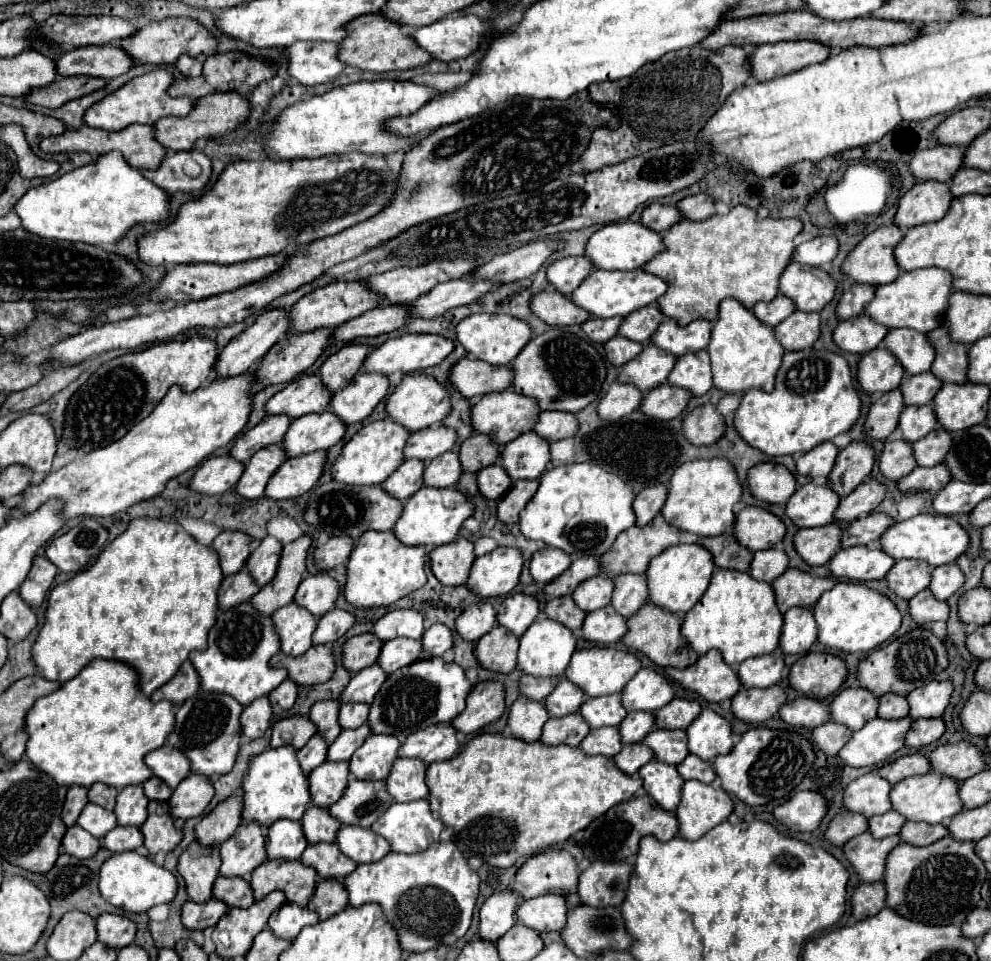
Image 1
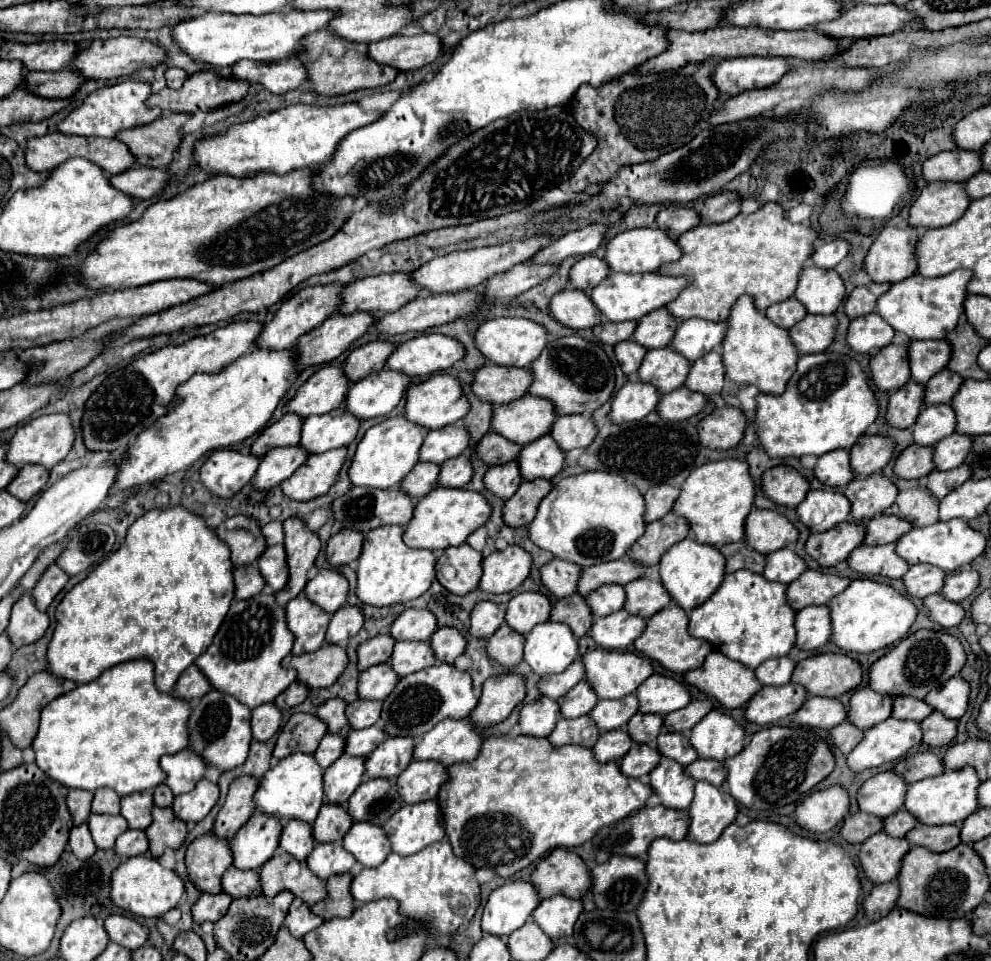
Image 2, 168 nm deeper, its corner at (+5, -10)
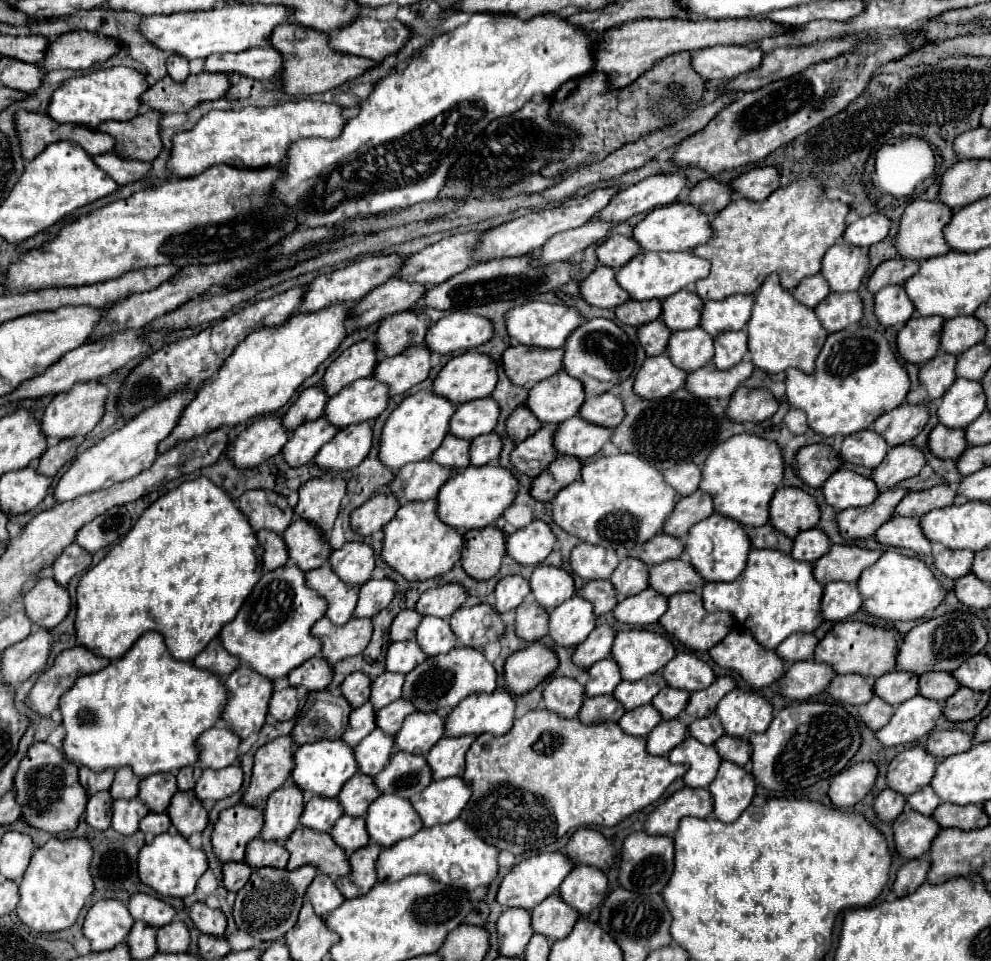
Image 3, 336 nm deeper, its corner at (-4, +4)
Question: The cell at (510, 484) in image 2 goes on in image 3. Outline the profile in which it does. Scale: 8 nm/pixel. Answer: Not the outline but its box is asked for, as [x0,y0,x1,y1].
[510,425,556,477]

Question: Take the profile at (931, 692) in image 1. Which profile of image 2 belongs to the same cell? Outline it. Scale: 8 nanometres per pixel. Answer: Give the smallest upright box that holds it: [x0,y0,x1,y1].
[925,675,971,719]

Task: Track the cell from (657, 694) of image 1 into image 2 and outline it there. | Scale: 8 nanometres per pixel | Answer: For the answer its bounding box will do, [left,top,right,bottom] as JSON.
[637,675,691,715]

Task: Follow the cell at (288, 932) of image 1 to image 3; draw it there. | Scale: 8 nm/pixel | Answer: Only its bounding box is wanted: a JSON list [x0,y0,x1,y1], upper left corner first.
[306,873,344,917]

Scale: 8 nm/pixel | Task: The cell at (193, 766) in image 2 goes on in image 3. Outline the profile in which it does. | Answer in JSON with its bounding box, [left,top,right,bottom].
[194,727,240,769]

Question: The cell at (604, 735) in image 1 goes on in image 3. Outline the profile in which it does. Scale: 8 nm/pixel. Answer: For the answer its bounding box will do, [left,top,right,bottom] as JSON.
[618,705,662,737]

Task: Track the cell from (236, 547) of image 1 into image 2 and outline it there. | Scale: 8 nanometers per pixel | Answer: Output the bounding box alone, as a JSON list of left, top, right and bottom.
[217,515,267,567]

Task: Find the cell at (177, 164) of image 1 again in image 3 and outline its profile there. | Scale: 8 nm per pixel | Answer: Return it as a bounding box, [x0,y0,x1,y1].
[94,153,152,185]

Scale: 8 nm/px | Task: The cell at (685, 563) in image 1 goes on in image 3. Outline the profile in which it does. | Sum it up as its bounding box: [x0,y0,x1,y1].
[684,513,750,581]

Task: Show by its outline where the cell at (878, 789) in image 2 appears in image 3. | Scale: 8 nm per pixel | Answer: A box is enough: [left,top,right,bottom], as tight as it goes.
[886,745,936,797]

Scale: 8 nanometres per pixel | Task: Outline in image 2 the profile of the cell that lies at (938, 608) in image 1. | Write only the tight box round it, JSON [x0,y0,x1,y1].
[923,593,965,627]

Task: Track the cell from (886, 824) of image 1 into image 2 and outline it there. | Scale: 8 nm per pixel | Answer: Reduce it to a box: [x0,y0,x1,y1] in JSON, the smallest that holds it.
[883,809,917,837]

